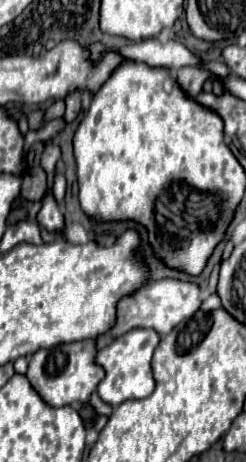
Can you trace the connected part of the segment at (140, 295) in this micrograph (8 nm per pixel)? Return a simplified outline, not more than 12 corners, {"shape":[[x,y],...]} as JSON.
{"shape":[[148,282],[116,304],[108,346],[132,328],[168,334],[200,308],[196,284]]}

